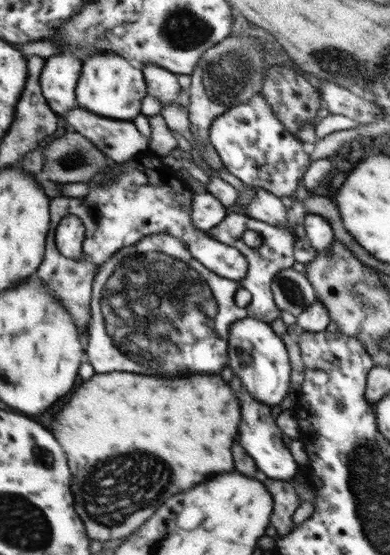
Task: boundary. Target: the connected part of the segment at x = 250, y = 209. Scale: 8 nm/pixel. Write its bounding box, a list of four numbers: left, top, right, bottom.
[245,188,289,226]

